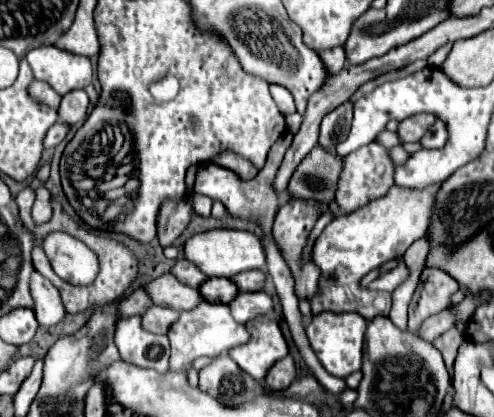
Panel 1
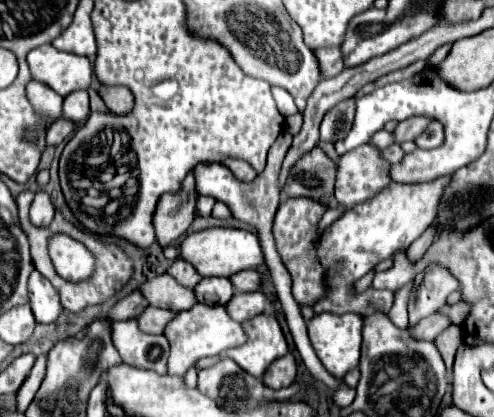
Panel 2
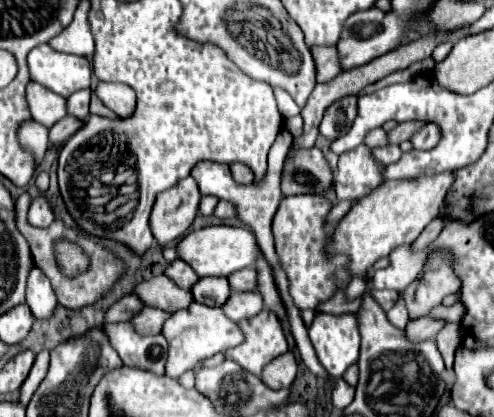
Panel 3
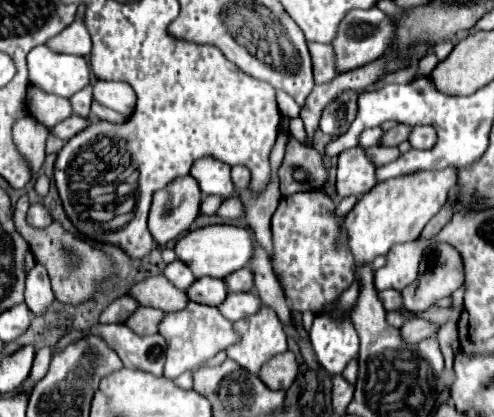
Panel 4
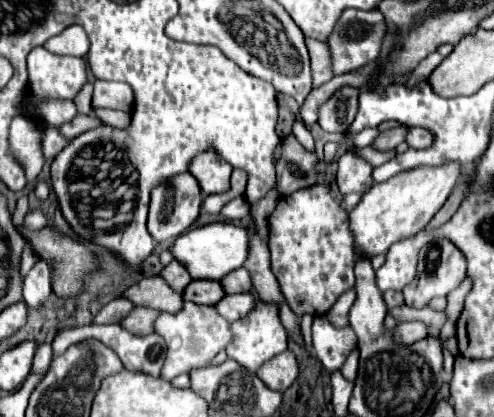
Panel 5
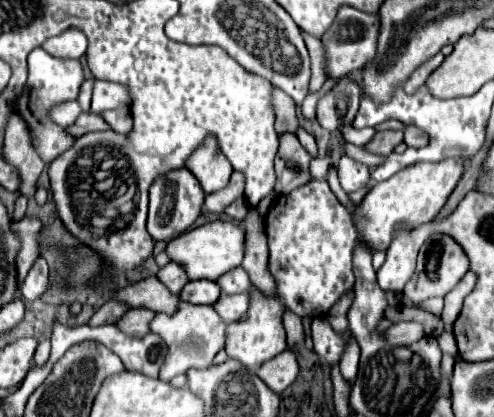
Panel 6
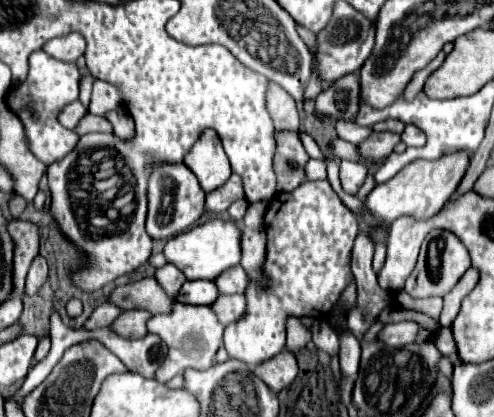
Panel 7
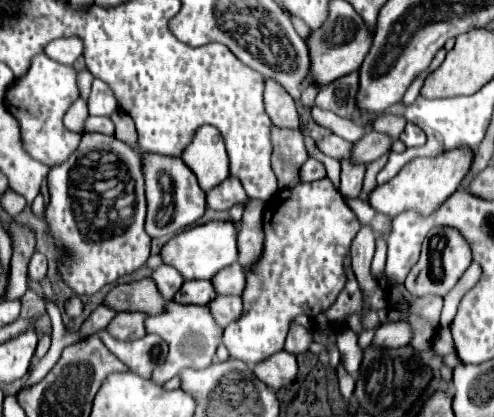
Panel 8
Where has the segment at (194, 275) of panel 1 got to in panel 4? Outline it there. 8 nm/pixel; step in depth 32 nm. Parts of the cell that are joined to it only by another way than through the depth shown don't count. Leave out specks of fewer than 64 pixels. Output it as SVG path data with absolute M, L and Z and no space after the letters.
M174 260L174 262L170 262L166 268L164 268L164 272L162 272L178 290L186 290L196 278L194 278L194 274L188 270L188 266L184 264L184 262L180 262L180 260Z

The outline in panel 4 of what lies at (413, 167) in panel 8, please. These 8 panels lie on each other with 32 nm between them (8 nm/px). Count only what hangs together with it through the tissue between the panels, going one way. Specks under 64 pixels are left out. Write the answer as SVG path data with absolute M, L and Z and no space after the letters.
M450 166L434 172L422 170L412 172L410 176L390 178L386 182L376 184L368 194L364 194L344 220L344 230L350 236L350 248L356 266L372 264L376 256L386 256L394 242L400 244L418 238L430 218L444 206L448 192L456 186L456 182L458 168Z

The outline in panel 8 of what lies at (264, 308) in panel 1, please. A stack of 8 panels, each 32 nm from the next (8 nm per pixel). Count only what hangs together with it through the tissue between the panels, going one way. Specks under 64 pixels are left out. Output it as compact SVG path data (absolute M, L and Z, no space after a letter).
M216 296L210 304L210 314L212 318L216 320L216 324L220 328L228 326L232 320L238 320L240 318L240 312L242 312L242 300L240 296Z

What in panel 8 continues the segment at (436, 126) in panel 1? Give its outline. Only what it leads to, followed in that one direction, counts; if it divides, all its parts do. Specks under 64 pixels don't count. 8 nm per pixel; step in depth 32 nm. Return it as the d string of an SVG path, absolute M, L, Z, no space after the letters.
M408 122L404 132L400 134L400 140L406 144L406 146L424 146L426 144L426 136L420 128L416 128L416 124Z

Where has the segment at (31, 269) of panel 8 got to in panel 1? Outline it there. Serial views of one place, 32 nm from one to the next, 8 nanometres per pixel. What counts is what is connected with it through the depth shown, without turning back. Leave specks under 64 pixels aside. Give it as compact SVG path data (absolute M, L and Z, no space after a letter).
M36 270L30 276L30 294L34 300L34 314L38 324L42 326L54 326L62 320L62 316L66 314L64 304L60 300L60 294L56 292L54 284L50 280L46 280L42 274L38 274Z

